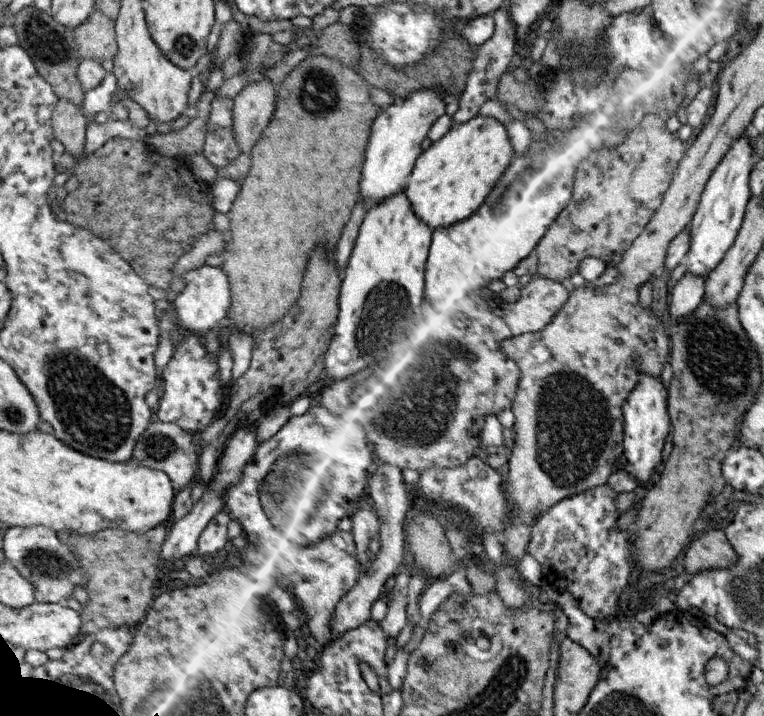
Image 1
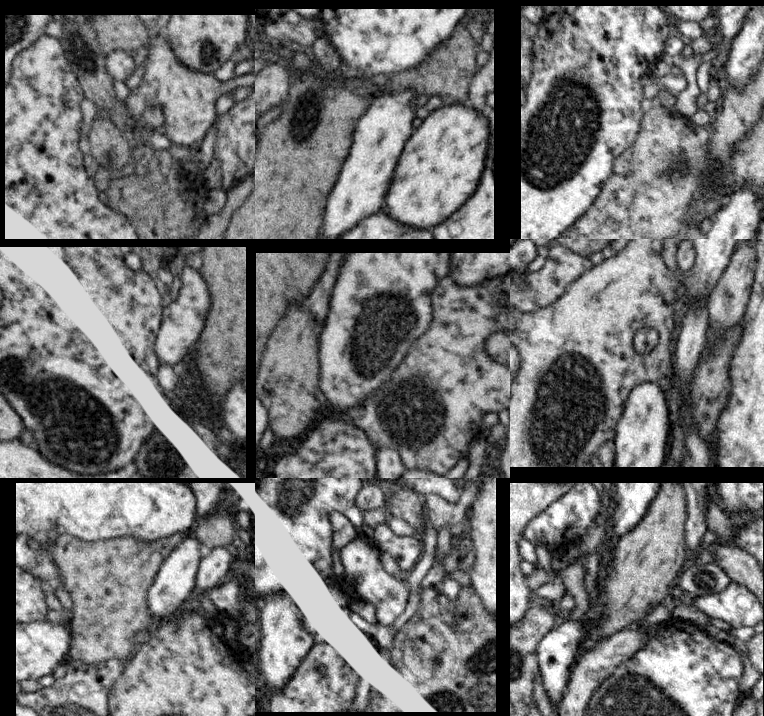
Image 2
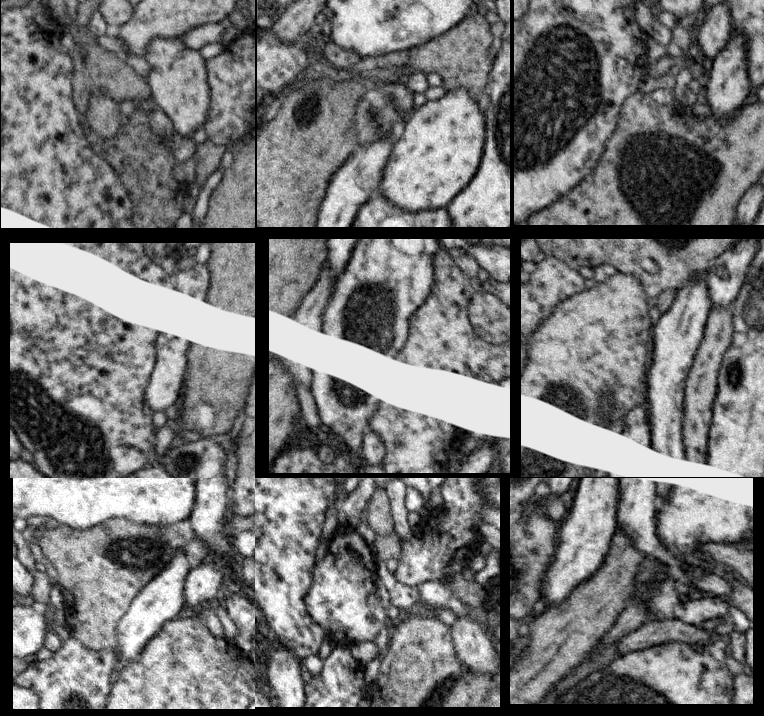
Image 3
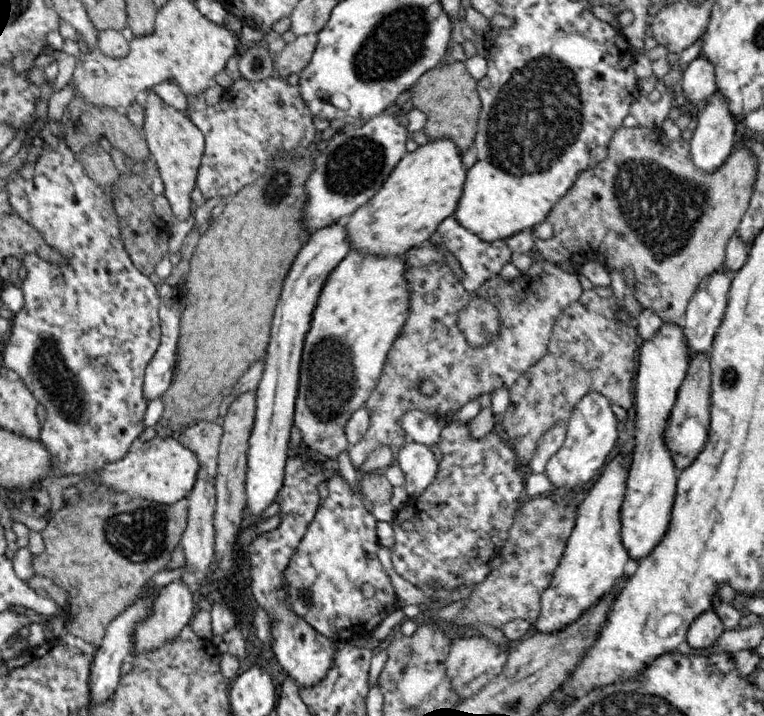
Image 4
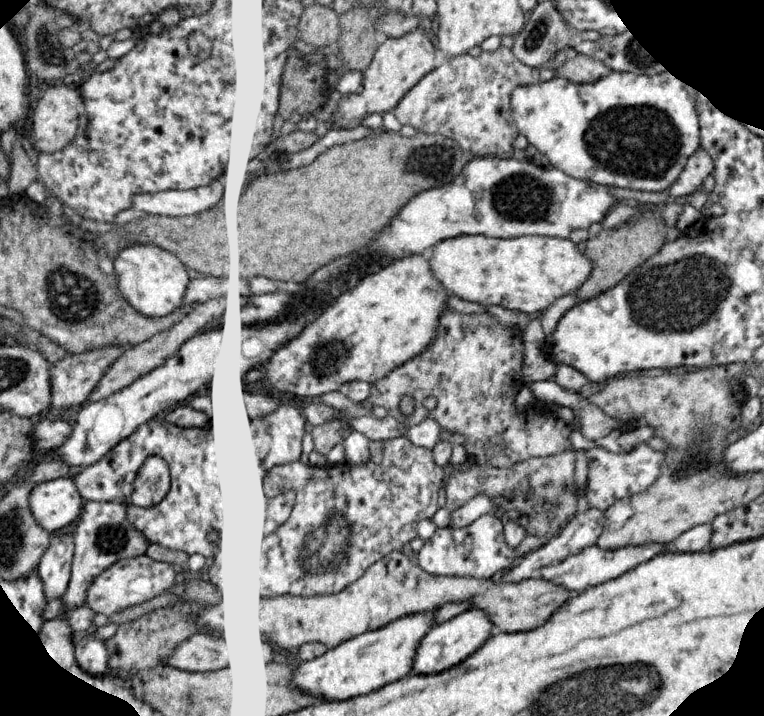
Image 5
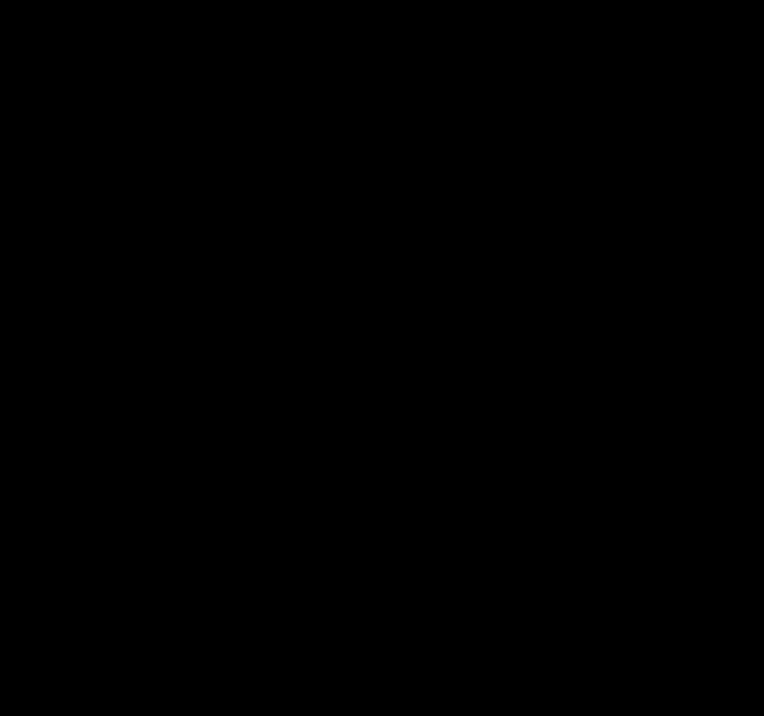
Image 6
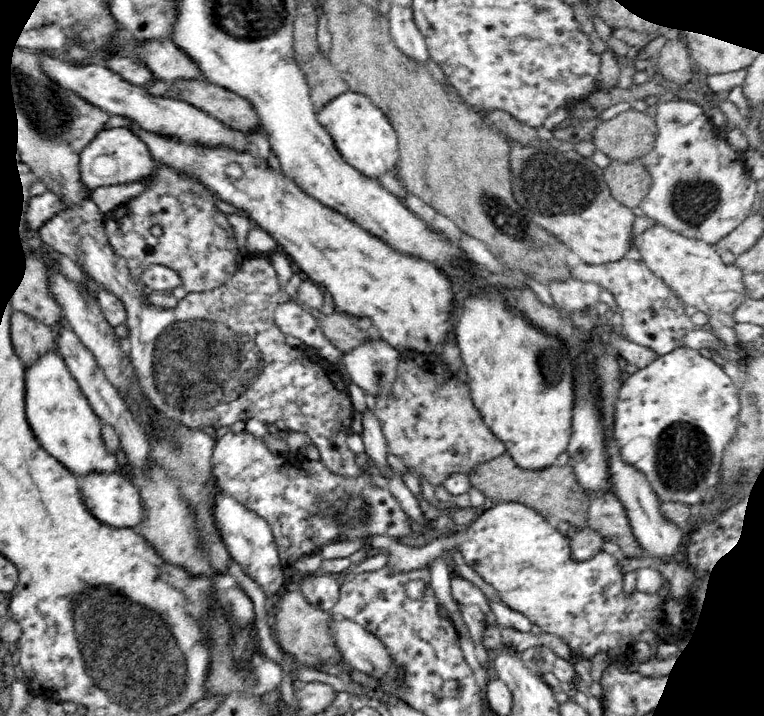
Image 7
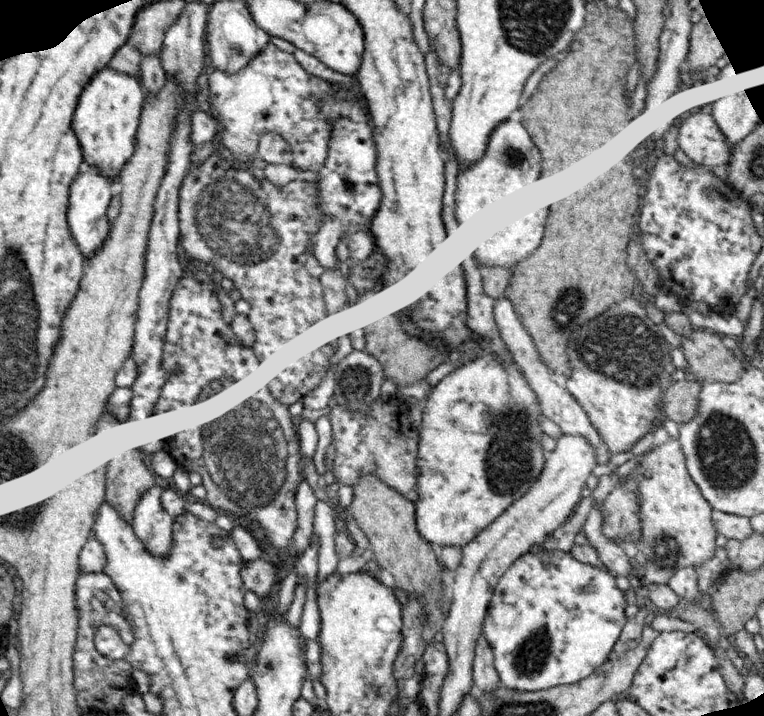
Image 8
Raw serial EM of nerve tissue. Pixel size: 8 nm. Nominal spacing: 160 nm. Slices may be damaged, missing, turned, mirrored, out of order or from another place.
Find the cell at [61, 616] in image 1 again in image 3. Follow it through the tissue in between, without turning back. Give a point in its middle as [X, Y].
[21, 632]

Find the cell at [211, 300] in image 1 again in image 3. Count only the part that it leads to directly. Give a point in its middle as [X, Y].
[192, 288]

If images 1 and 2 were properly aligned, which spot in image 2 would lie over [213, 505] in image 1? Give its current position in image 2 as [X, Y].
[231, 523]

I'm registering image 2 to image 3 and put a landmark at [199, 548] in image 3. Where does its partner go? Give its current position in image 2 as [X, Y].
[198, 556]

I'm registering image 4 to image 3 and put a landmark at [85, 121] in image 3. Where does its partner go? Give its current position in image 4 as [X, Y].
[82, 152]

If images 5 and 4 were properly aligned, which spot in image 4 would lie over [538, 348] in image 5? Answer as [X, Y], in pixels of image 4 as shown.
[476, 239]

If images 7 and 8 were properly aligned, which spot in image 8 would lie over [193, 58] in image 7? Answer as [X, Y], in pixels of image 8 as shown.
[459, 8]

